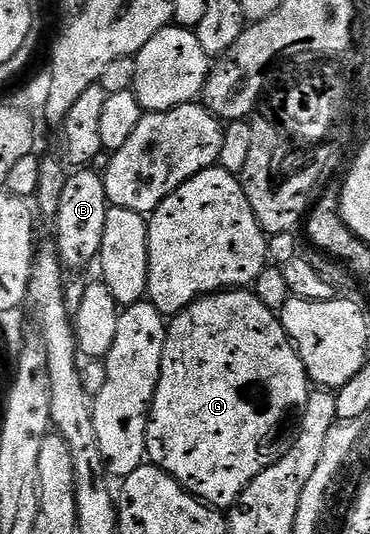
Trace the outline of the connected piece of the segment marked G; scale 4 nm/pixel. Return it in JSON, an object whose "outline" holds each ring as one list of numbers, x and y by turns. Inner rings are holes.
{"outline":[[226,289,216,295,205,295,197,299,189,307,185,307,179,314,172,316,165,332,165,348,163,349,163,365,157,392,153,398,153,408,149,410,149,424,147,425,147,445,145,453,148,462,154,467,161,467,173,478,182,489,188,491,202,503,208,503,214,509,229,509,245,492,247,485,261,472,261,446,265,438,273,431,273,426,285,415,288,407,300,408,306,401,311,390,311,380,303,361,299,357,296,347,289,340,289,334,283,329,278,312,267,309,263,301,249,289]]}

